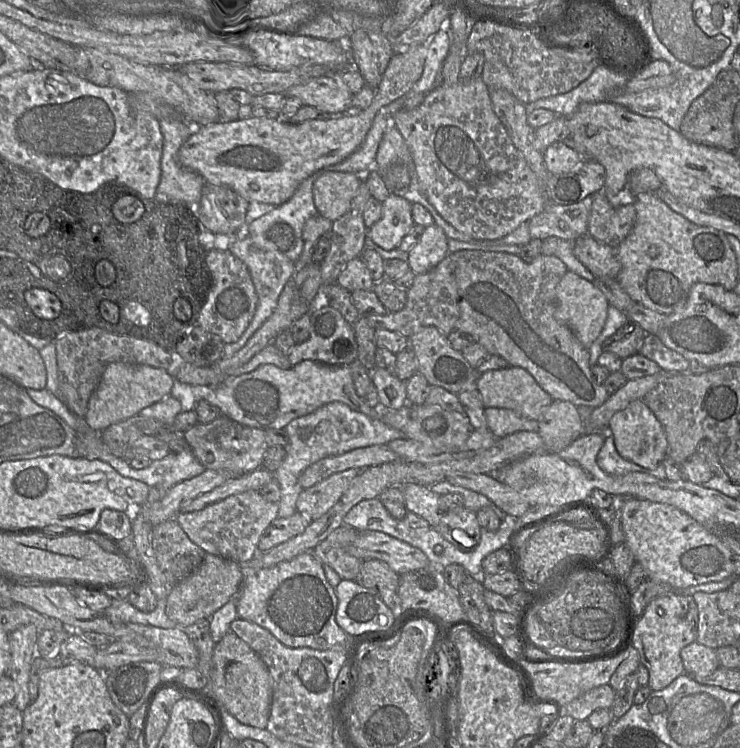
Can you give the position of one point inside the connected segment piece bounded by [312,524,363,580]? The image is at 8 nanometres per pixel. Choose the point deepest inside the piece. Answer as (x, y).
(332, 551)

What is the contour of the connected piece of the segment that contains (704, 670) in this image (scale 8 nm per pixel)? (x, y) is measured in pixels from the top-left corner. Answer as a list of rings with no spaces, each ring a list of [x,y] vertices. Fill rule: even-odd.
[[[696,641],[681,650],[685,673],[690,676],[705,677],[720,667],[715,649]]]

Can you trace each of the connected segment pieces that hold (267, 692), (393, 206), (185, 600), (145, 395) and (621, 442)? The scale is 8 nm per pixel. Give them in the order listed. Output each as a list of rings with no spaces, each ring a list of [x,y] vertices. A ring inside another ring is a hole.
[[[229,631],[223,638],[216,643],[212,655],[212,669],[208,680],[207,687],[201,687],[206,696],[225,708],[230,714],[243,724],[257,728],[266,728],[270,716],[270,708],[272,703],[272,677],[267,666],[260,656],[240,637]]]
[[[390,194],[383,202],[381,218],[368,230],[368,236],[385,250],[397,249],[415,225],[412,203],[405,197]]]
[[[206,554],[195,572],[172,587],[166,598],[165,613],[177,627],[187,627],[199,620],[209,619],[219,608],[238,594],[242,583],[243,573],[239,563]]]
[[[123,362],[110,363],[106,367],[98,387],[89,399],[84,421],[92,430],[102,432],[113,424],[139,415],[142,409],[169,396],[175,380],[163,368]]]
[[[643,399],[632,401],[609,422],[619,455],[643,468],[655,469],[668,457],[668,442],[662,424]]]

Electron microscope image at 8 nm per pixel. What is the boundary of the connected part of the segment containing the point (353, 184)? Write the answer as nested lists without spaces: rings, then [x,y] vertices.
[[[325,171],[313,185],[313,197],[318,213],[334,221],[350,208],[363,174],[345,171]]]

